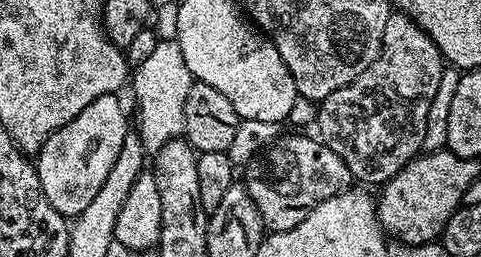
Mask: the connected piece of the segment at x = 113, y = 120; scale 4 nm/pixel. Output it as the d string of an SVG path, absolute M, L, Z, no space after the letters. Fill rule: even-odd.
M104 95L91 101L79 117L51 133L41 146L35 159L37 176L47 201L55 205L60 215L76 217L83 213L115 165L127 134L125 111L119 100L117 95Z

